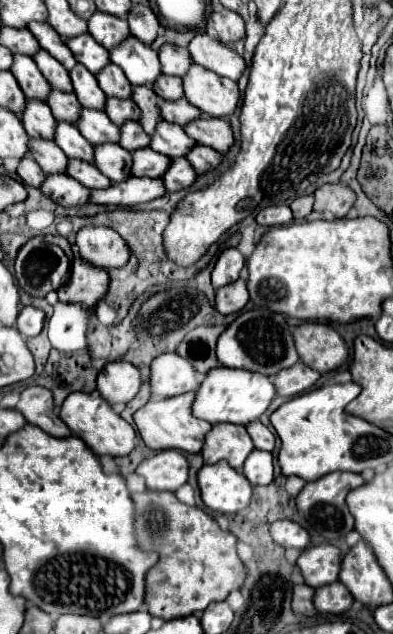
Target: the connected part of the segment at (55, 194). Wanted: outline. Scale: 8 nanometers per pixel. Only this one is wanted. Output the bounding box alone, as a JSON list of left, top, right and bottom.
[41,174,89,206]

